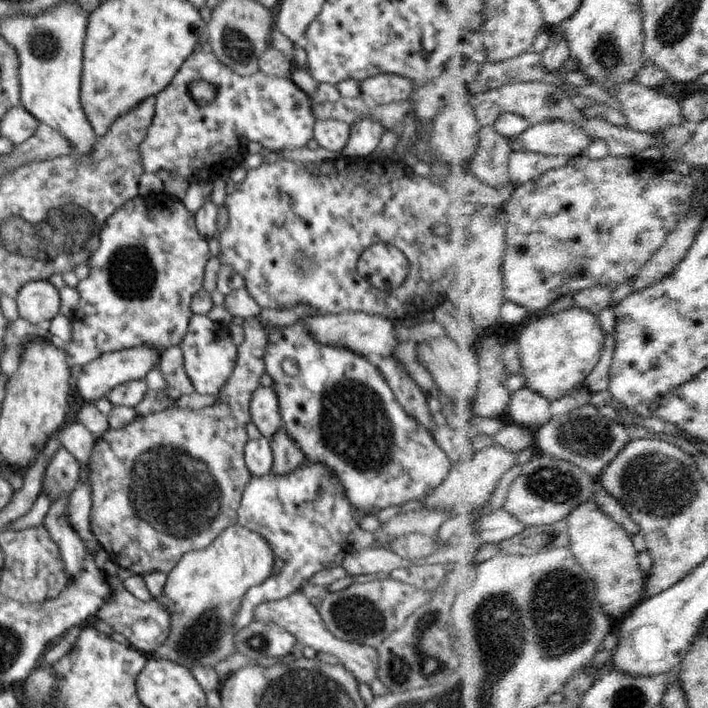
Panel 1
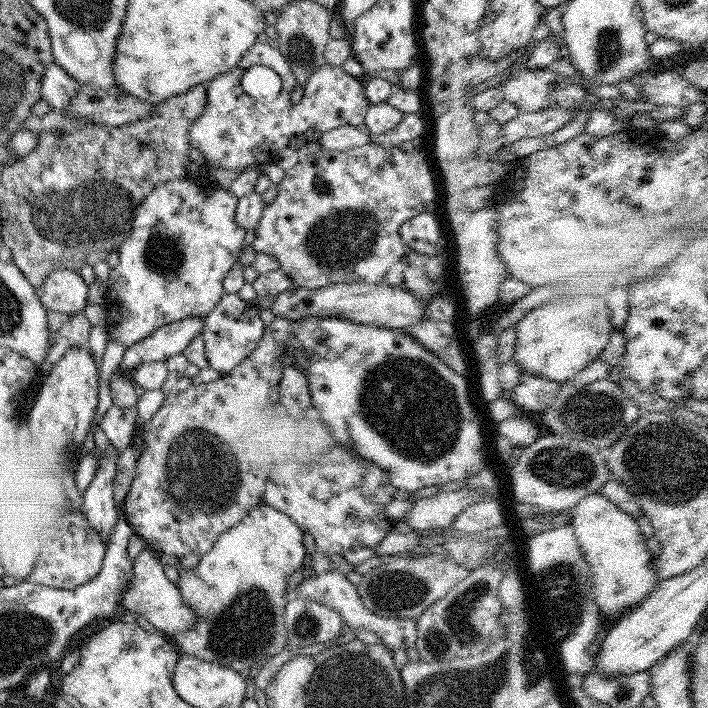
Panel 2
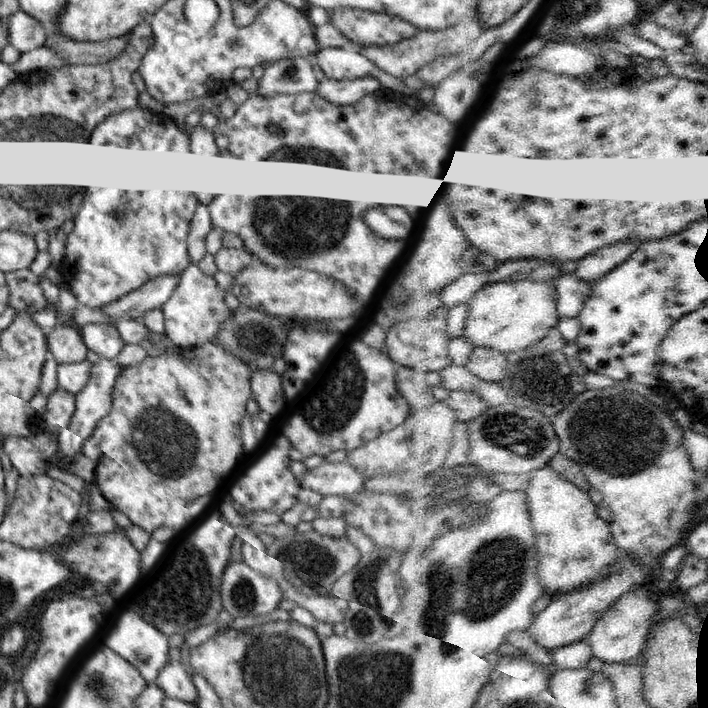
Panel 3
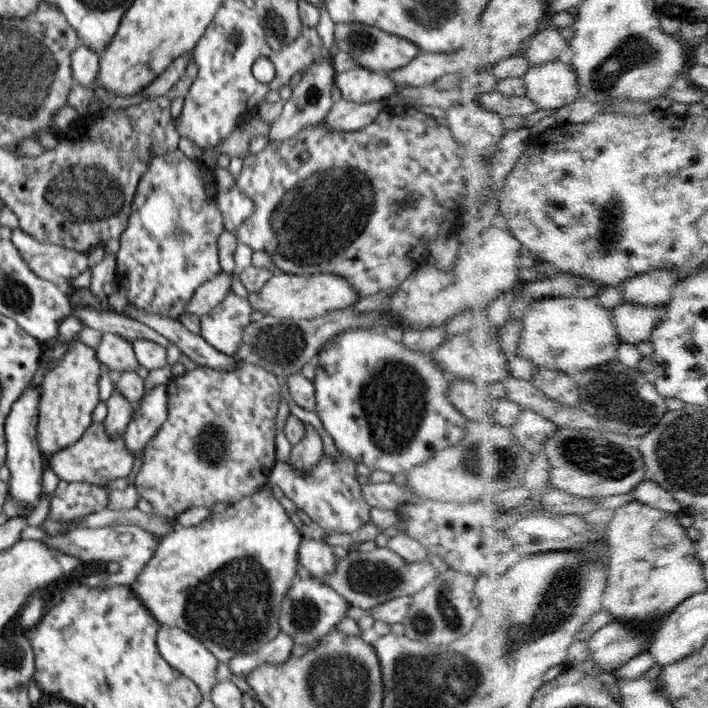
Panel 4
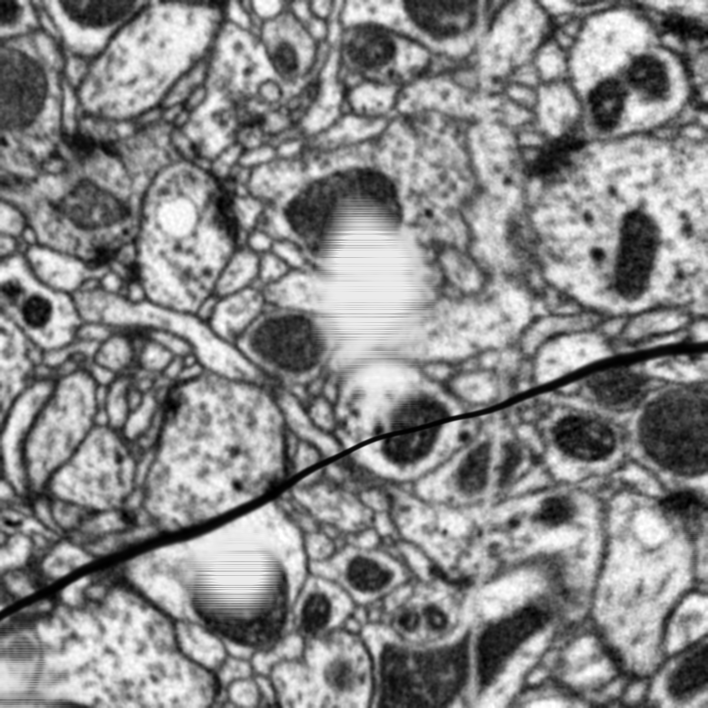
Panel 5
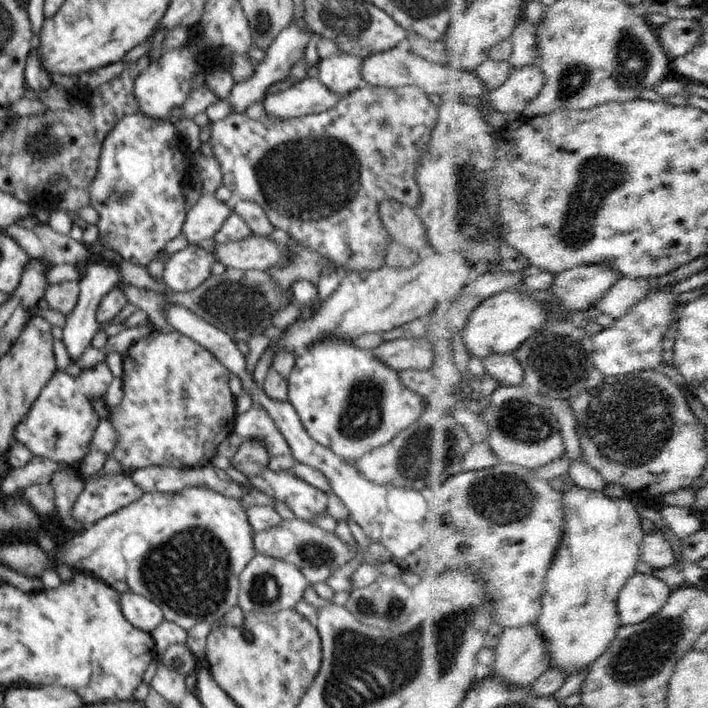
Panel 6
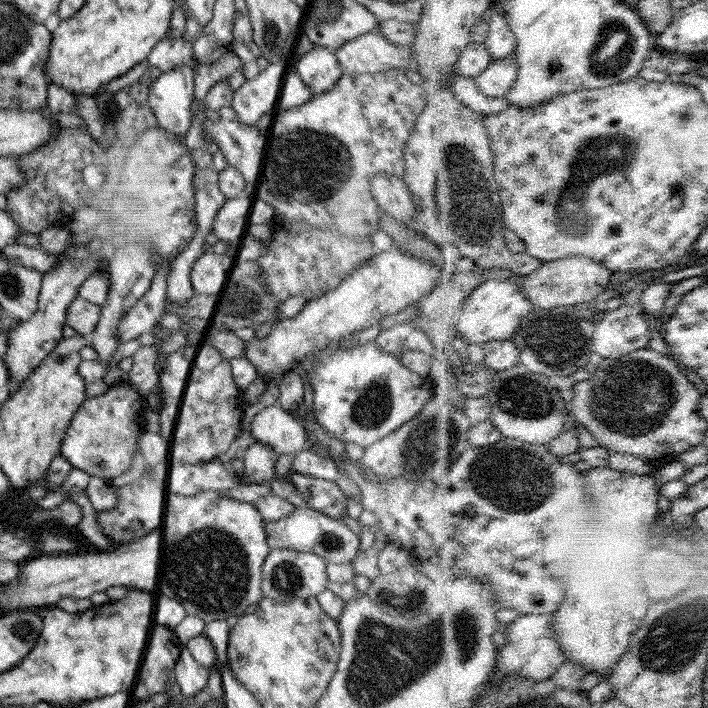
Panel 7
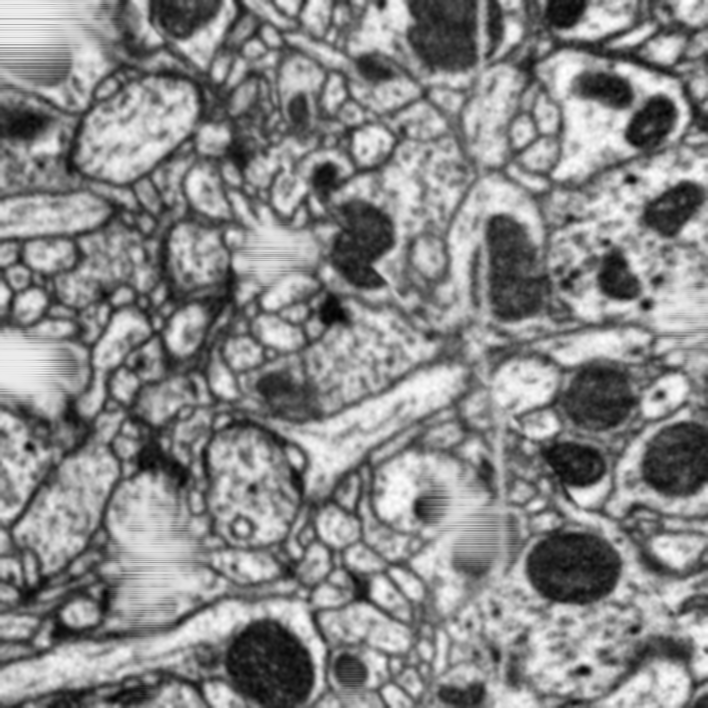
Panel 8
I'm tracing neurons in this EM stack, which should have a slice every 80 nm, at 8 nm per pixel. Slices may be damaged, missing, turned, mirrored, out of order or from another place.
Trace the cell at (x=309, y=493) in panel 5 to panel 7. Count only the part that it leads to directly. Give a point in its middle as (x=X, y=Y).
(x=325, y=496)

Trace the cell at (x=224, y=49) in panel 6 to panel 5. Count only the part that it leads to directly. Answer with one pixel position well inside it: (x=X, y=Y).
(x=239, y=64)

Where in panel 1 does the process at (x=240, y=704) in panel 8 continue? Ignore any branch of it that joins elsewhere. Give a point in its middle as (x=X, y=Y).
(x=170, y=690)

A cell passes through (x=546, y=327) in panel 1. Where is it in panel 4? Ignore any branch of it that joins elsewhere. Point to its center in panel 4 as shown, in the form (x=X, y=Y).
(x=572, y=334)

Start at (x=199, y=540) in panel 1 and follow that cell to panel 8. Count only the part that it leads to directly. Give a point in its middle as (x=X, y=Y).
(x=251, y=478)

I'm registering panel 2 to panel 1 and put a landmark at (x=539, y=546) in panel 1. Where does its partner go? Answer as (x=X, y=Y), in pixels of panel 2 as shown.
(x=541, y=531)

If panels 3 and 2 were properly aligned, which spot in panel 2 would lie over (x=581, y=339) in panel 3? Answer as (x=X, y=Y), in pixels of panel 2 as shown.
(x=630, y=359)

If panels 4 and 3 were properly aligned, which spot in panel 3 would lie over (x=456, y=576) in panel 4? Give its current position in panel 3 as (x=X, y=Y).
(x=380, y=564)

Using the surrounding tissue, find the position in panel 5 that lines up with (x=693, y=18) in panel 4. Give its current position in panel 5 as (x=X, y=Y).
(x=695, y=35)

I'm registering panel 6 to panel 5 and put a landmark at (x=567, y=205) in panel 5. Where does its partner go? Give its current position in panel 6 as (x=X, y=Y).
(x=524, y=163)

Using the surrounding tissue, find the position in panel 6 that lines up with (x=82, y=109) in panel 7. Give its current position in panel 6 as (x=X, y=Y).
(x=66, y=100)

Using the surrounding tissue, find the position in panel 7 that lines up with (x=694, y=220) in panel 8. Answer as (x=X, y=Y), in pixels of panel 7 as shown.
(x=650, y=159)

